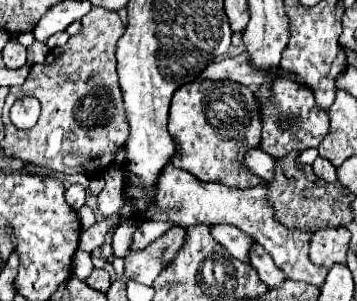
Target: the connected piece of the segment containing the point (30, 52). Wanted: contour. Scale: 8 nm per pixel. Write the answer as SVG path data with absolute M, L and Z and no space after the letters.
M35 40L35 42L27 48L27 64L31 66L31 64L39 64L39 62L43 62L45 56L47 56L47 52L49 52L47 44Z

